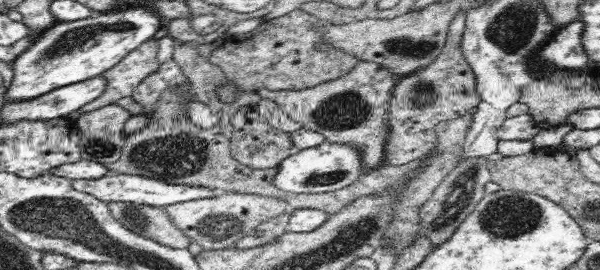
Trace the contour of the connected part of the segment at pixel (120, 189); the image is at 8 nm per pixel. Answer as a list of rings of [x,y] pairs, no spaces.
[[[108,173],[98,179],[75,179],[72,180],[73,187],[76,191],[81,191],[104,202],[130,202],[133,204],[149,205],[152,207],[165,207],[182,203],[183,201],[195,200],[198,198],[211,198],[216,196],[218,191],[206,187],[196,187],[194,185],[169,184],[157,179],[147,178],[141,175],[128,175]]]

